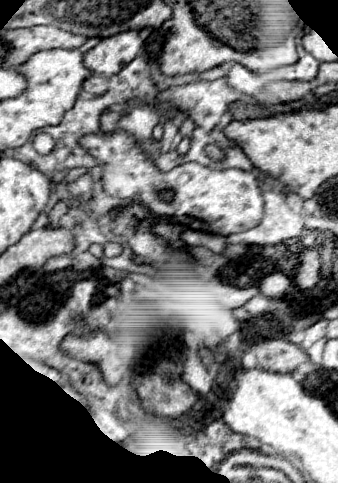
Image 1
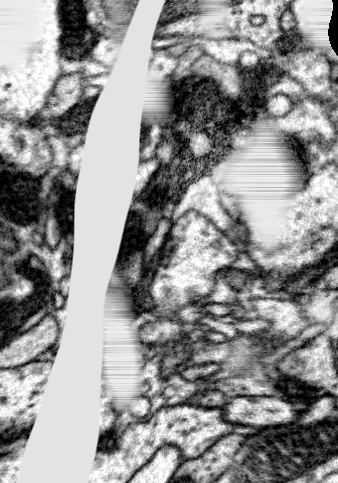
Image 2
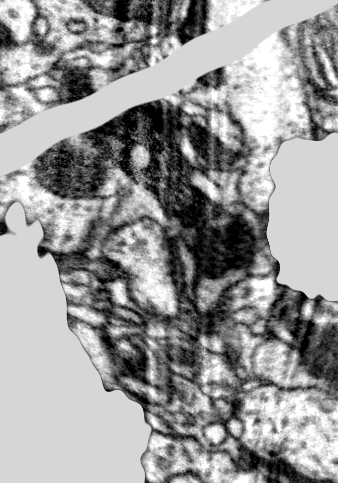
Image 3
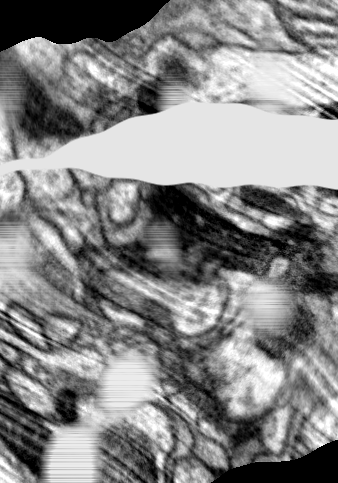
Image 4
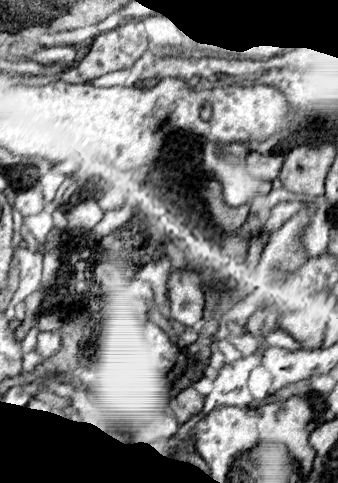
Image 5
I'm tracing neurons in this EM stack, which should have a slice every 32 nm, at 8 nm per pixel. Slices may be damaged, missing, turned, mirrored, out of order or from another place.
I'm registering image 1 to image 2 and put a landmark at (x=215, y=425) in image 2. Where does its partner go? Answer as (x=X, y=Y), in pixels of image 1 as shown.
(x=76, y=61)

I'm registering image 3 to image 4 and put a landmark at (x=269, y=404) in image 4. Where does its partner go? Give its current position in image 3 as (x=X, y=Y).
(x=1, y=187)

